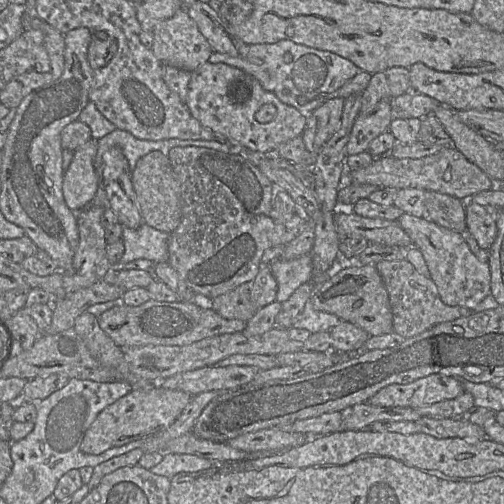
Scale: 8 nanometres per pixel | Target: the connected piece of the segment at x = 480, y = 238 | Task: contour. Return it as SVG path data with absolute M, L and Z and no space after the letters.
M466 203L466 235L472 236L482 249L489 250L495 241L498 213L491 206Z

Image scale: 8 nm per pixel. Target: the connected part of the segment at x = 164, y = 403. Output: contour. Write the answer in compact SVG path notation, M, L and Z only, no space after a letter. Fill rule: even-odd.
M158 384L150 390L131 390L97 415L84 435L81 450L86 454L98 455L130 442L144 442L168 429L192 397L187 392L166 389Z

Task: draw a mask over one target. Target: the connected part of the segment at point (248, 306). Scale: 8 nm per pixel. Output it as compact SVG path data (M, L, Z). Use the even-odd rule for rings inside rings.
M251 283L241 284L237 288L217 296L211 308L226 319L249 321L258 310L251 301Z

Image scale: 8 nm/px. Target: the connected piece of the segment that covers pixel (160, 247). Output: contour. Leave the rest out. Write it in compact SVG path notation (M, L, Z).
M145 222L137 229L122 227L124 253L120 264L137 259L147 259L153 264L168 260L169 234L159 231Z

